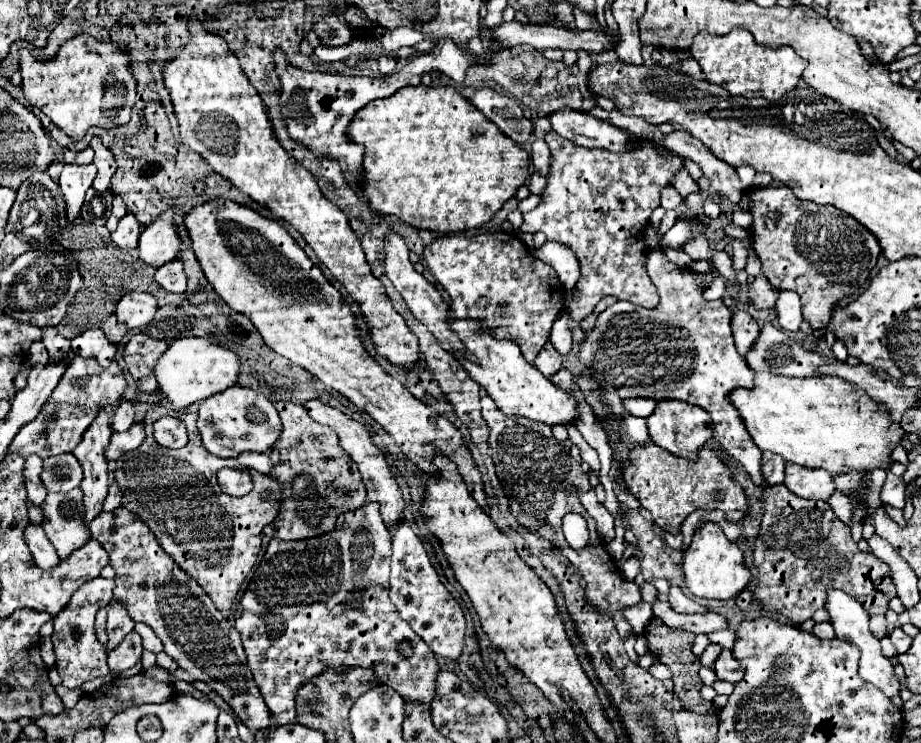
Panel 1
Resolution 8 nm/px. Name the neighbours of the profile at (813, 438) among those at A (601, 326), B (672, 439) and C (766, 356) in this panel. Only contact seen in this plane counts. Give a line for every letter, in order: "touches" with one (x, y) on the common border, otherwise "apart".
A: touches (740, 414)
B: apart
C: touches (785, 375)

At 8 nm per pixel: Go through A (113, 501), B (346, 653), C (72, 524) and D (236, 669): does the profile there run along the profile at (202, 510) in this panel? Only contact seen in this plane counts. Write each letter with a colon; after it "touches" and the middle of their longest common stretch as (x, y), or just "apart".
A: touches (120, 490)
B: touches (236, 603)
C: apart
D: touches (176, 562)

